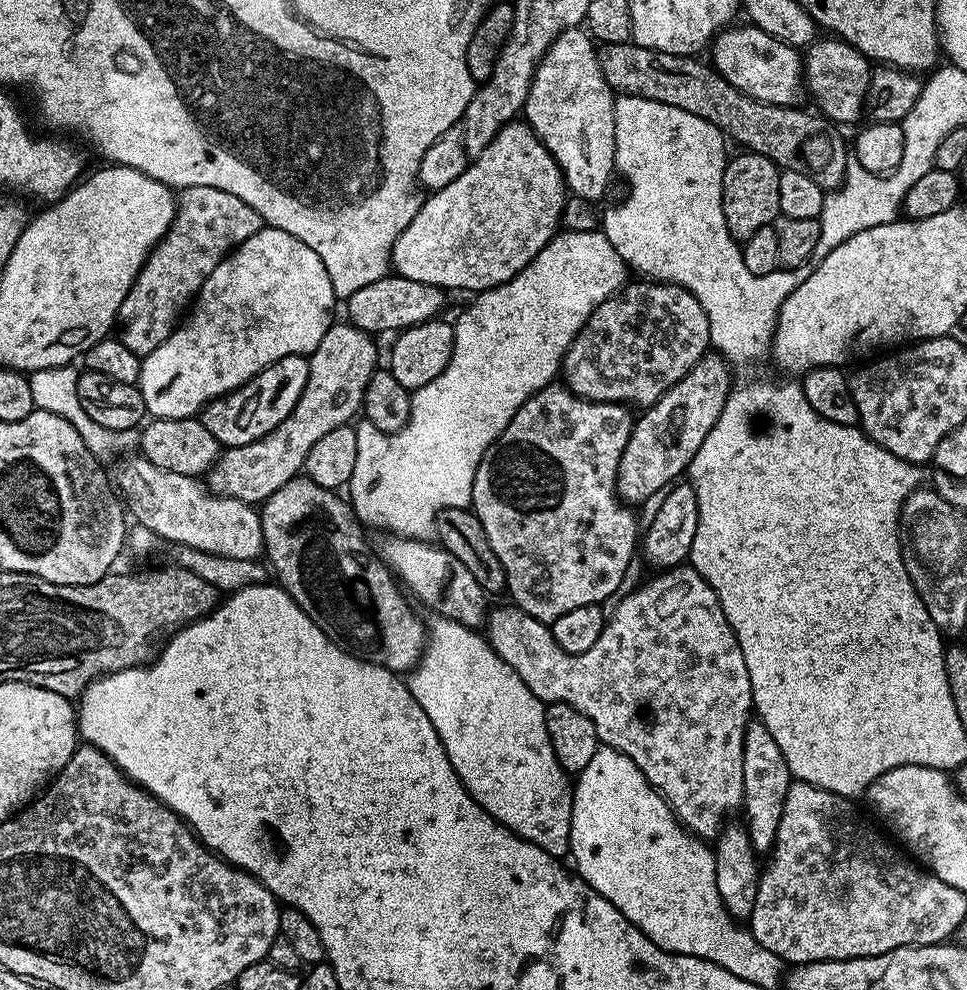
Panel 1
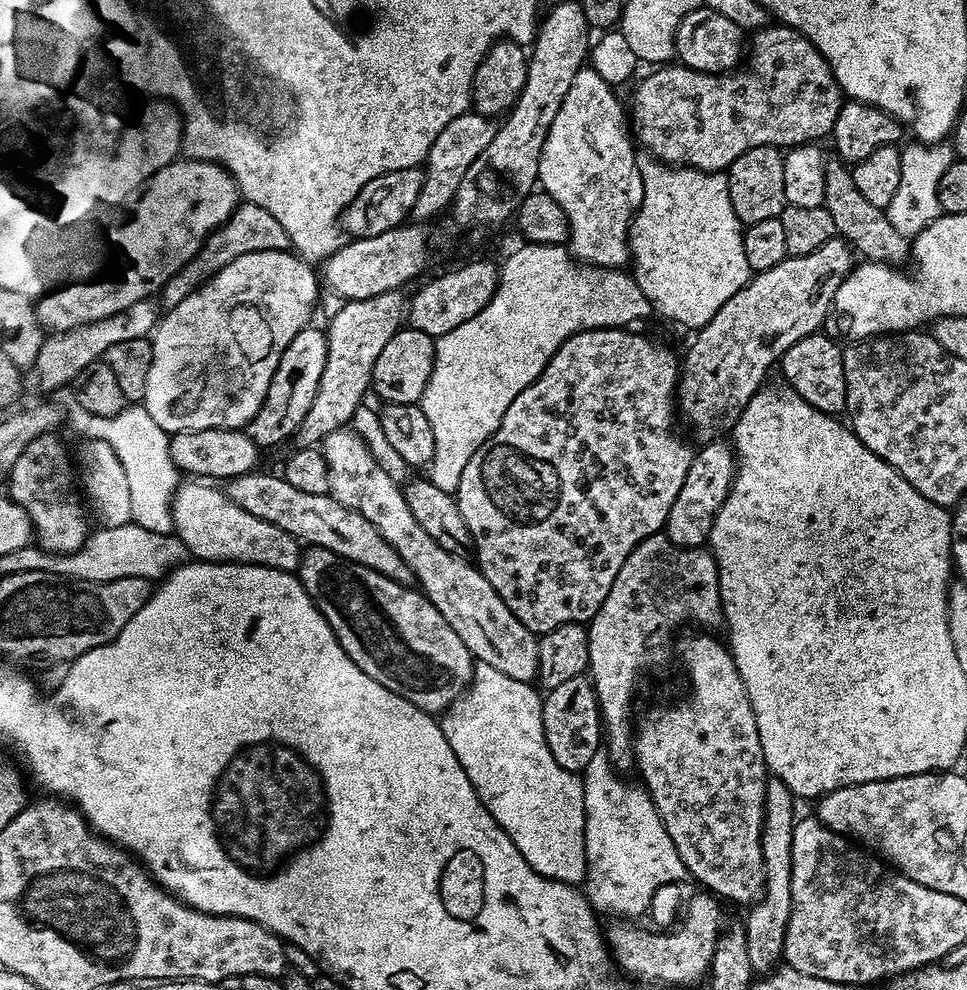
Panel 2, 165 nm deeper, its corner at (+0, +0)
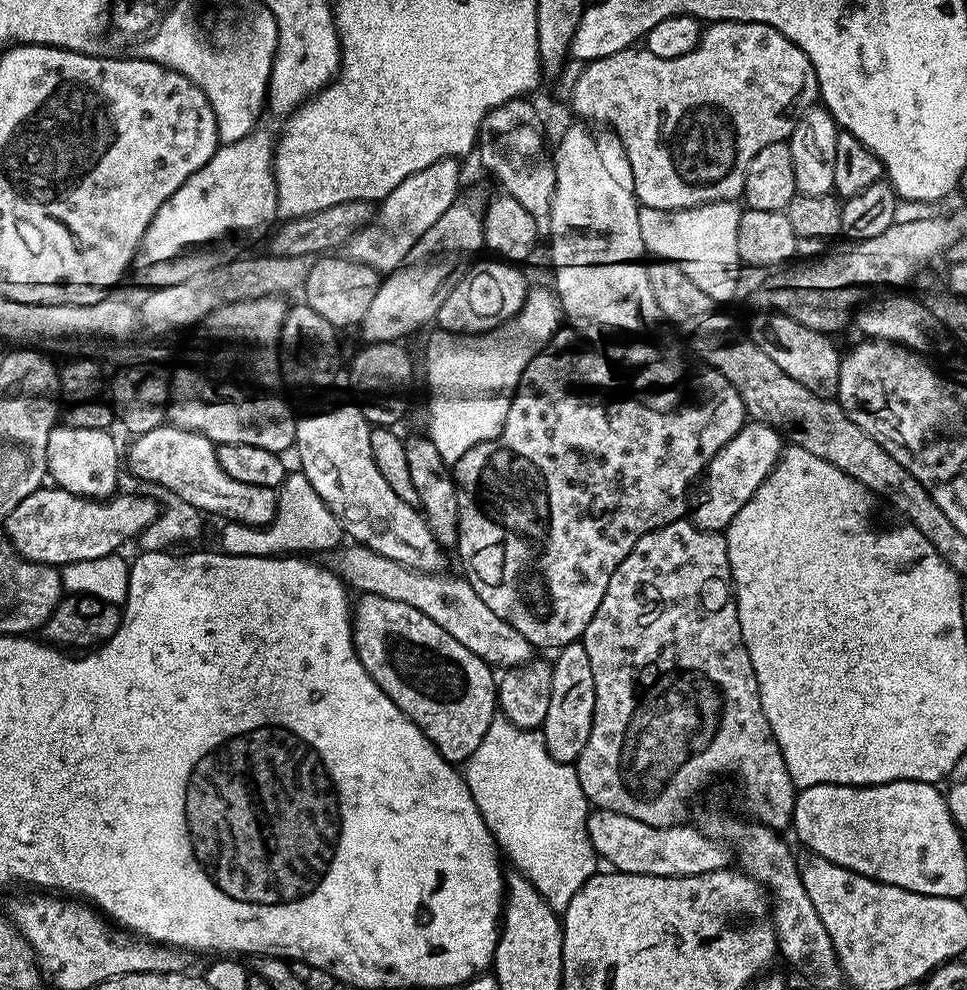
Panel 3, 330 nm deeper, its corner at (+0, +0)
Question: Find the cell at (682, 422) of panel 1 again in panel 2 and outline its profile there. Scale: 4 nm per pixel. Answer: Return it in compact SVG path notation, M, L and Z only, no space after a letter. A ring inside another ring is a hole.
M834 238L818 246L818 250L810 254L788 255L785 260L778 262L778 266L770 266L770 270L755 273L748 284L742 286L742 290L738 290L738 294L734 294L730 302L723 304L718 314L714 314L714 318L710 318L710 322L706 322L706 326L693 335L696 337L693 338L688 353L682 356L676 403L679 419L688 423L693 436L691 439L697 445L703 446L731 433L740 412L746 410L750 398L754 398L754 394L765 383L764 375L774 368L780 357L786 354L786 350L790 350L790 346L794 346L794 342L798 342L803 336L815 336L823 329L824 319L834 302L834 294L854 267L852 256L854 257L853 249L843 238Z

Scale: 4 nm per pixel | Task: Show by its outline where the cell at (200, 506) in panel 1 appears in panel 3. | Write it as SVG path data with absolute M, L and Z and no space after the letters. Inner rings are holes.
M345 543L331 549L330 567L349 589L360 594L379 594L382 598L390 598L393 602L406 602L406 606L414 606L414 610L422 610L426 618L438 622L446 634L458 638L466 650L474 650L478 658L500 670L519 668L527 664L534 656L534 645L514 626L510 626L478 594L468 585L468 581L456 576L444 576L440 572L419 572L416 568L406 566L402 562L394 562L394 558L386 558L386 554L378 554L364 544Z

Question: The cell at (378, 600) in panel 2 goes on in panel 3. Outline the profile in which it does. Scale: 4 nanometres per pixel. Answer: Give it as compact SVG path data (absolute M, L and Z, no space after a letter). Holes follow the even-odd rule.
M360 594L355 597L351 610L352 641L356 647L356 657L362 662L366 674L370 674L370 678L374 678L374 682L391 698L394 706L405 712L420 727L422 734L430 738L442 758L446 758L451 764L463 765L470 754L478 750L482 738L486 738L486 730L490 730L490 722L498 714L498 676L493 665L478 658L474 650L466 650L466 646L462 646L458 638L446 634L446 630L442 630L438 622L426 618L422 610L406 606L406 602L393 602L379 594Z

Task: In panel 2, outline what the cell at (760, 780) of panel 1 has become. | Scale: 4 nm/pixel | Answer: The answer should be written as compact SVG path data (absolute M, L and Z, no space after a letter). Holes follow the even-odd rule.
M770 778L766 782L764 817L762 818L762 862L764 863L764 893L747 909L748 917L742 920L746 930L746 951L753 973L767 974L776 969L784 959L786 926L792 909L792 851L794 850L794 826L797 797L792 795L786 782Z

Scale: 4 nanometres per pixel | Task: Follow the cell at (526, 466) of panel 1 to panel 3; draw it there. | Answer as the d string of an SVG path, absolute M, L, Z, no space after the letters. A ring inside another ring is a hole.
M564 326L561 327L560 331L555 332L552 336L552 341L533 358L530 362L530 366L526 366L526 370L522 370L520 381L512 397L512 405L506 414L506 422L502 426L502 430L492 440L484 440L478 446L466 450L466 454L462 454L462 458L454 466L456 493L458 494L458 502L460 503L460 533L456 539L455 551L457 553L460 552L460 564L464 567L464 572L462 571L463 579L467 580L468 585L476 591L478 598L482 598L482 602L486 602L486 606L490 606L490 610L494 610L494 614L498 614L498 618L502 618L510 626L514 626L514 630L518 630L518 634L522 634L522 638L526 638L537 649L552 648L551 650L559 650L563 648L564 645L579 641L581 637L583 637L586 626L594 618L598 606L602 606L602 594L606 594L606 586L610 586L610 578L614 574L614 570L618 570L620 563L630 555L636 543L643 538L646 533L681 519L681 517L689 511L690 500L688 504L688 487L691 486L692 479L694 479L696 475L699 477L701 473L707 469L708 463L714 458L714 454L718 454L718 450L722 450L722 446L726 446L726 442L730 442L730 438L734 438L734 434L738 434L738 430L742 430L742 426L746 422L746 413L742 406L742 398L738 398L738 390L734 390L734 386L730 386L730 382L726 382L726 374L718 374L718 370L707 366L701 367L701 372L697 374L696 381L692 384L692 401L690 401L689 404L681 403L675 410L657 410L649 406L645 401L644 405L640 400L631 400L630 397L623 396L623 394L616 389L616 376L612 373L612 368L608 365L607 358L604 357L602 353L595 352L592 348L595 347L585 343L571 327Z

